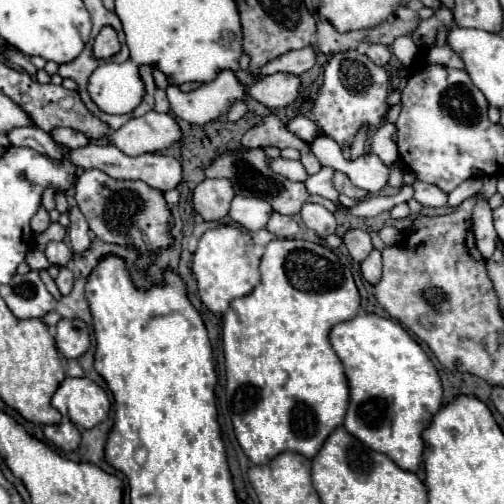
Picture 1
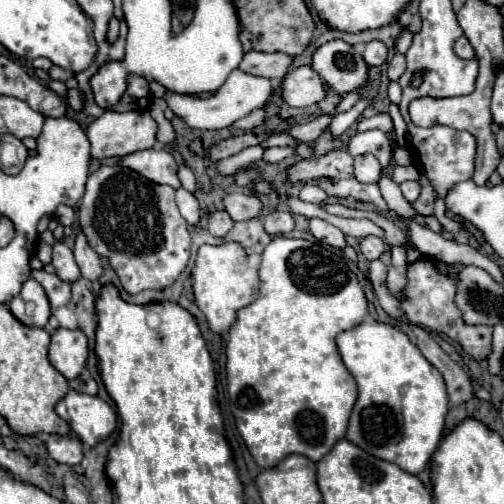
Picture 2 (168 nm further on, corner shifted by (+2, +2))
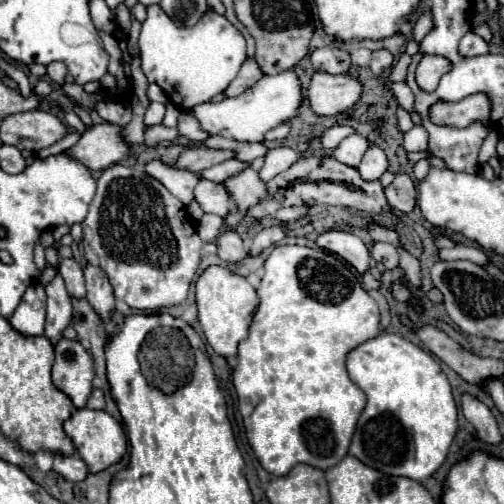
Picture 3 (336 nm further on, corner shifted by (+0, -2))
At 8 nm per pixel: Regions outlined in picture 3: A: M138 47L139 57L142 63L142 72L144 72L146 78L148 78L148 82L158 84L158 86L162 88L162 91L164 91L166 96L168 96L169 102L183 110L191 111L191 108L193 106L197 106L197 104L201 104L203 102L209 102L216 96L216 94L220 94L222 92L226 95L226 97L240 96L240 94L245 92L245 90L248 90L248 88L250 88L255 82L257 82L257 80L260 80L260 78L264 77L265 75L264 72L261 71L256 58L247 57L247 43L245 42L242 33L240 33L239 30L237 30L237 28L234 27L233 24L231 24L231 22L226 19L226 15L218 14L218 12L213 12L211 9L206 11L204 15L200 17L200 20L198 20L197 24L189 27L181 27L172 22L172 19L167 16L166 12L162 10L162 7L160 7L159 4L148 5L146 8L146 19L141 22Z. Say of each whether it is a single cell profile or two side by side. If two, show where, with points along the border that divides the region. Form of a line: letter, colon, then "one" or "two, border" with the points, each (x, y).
A: two, border (247, 57), (241, 63), (237, 74), (223, 92)

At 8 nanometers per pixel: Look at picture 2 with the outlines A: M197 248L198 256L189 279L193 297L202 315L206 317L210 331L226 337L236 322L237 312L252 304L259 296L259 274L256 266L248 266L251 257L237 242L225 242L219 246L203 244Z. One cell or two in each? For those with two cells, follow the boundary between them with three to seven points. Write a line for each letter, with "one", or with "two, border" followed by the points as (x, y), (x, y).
A: one

